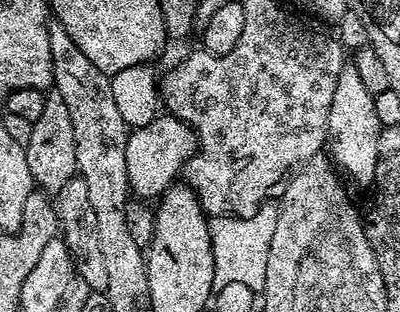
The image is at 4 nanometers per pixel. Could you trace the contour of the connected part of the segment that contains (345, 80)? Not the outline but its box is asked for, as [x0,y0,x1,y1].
[328,65,384,183]

